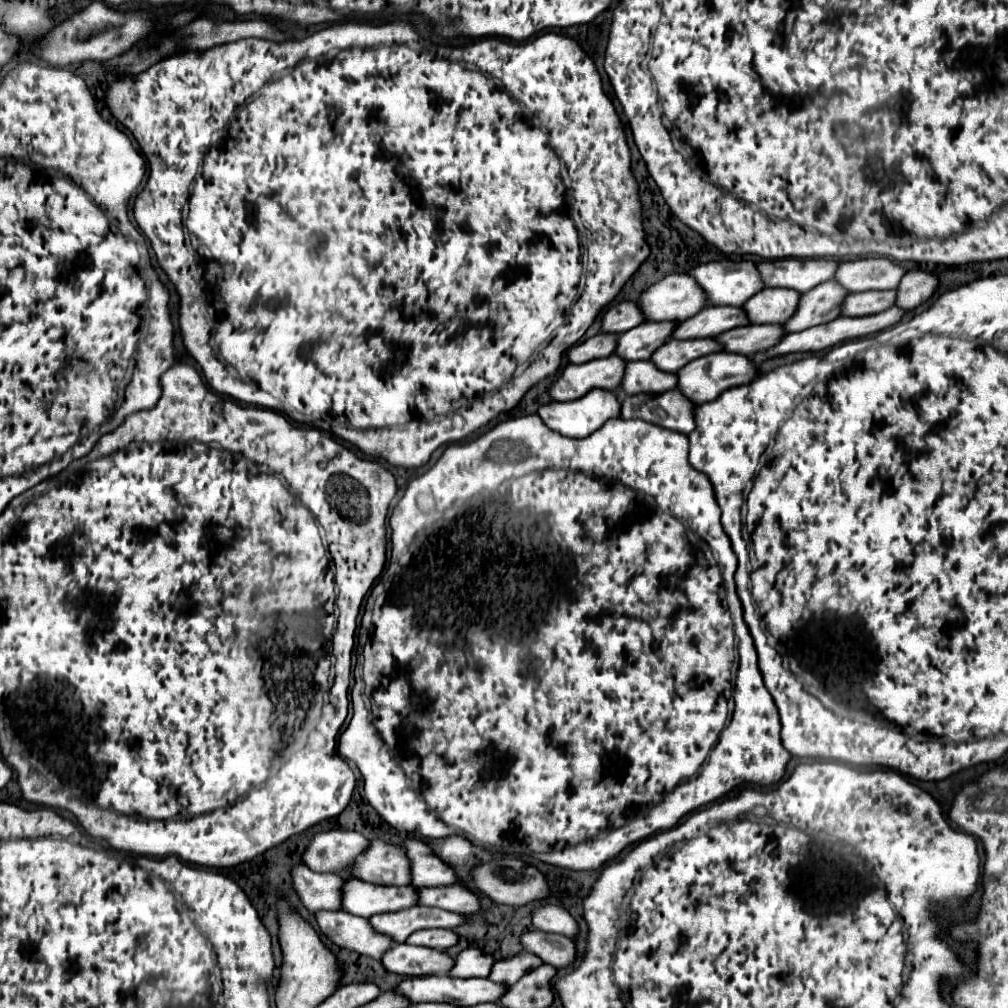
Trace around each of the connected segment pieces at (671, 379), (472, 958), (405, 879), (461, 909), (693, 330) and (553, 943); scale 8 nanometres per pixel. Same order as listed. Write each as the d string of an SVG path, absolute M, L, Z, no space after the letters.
M628 362L626 366L626 374L622 380L622 390L626 394L658 394L658 392L666 392L678 386L678 374L670 374L670 372L662 372L658 368L654 368L654 364L648 362Z
M468 948L456 956L456 966L450 970L450 976L456 978L488 978L490 970L494 966L494 958L490 954L484 954L478 948Z
M372 840L370 848L362 856L356 858L354 874L364 882L386 884L386 886L408 886L412 882L410 860L406 856L406 848L404 846L394 846L394 844L384 844L382 840Z
M452 884L452 886L436 886L436 888L418 888L418 894L422 896L420 904L424 906L436 906L442 910L458 912L464 916L476 914L480 910L480 896L472 892L466 886Z
M706 306L690 320L684 320L676 332L674 338L714 338L722 332L728 332L738 326L748 326L750 320L744 312L744 308L734 306Z
M542 930L522 934L522 946L554 968L568 968L570 964L574 964L578 952L576 944L570 938Z

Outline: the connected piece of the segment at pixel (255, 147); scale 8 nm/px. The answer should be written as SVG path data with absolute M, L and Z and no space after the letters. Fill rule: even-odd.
M350 22L350 24L334 24L334 26L330 26L330 28L324 28L324 30L320 30L320 32L316 32L316 34L312 34L312 36L308 36L308 38L304 38L304 40L300 40L300 42L282 42L282 44L276 44L276 42L270 42L270 40L260 40L260 38L248 38L248 40L238 40L238 42L230 42L230 44L222 44L222 46L216 46L216 48L212 48L212 50L208 50L208 52L204 52L204 54L196 54L196 52L188 52L188 54L180 54L180 56L170 56L170 58L166 58L166 60L162 60L162 62L158 62L158 64L154 64L154 66L150 66L150 68L148 68L148 70L146 70L146 72L142 72L142 74L138 74L138 76L136 76L136 78L128 78L128 80L118 80L118 82L114 82L114 84L110 84L110 86L108 86L108 88L106 88L106 106L108 106L108 110L110 110L110 114L112 114L112 116L114 116L114 118L116 118L116 120L118 120L118 122L122 122L122 124L124 124L124 126L126 126L126 128L128 128L128 130L130 130L130 132L132 132L132 136L134 136L134 138L136 138L136 142L138 142L138 146L140 146L140 150L142 150L142 152L144 152L144 156L146 156L146 160L148 160L148 164L150 164L150 176L148 176L148 182L146 182L146 186L144 186L144 190L142 190L142 192L140 192L140 194L138 194L138 196L136 196L136 200L134 200L134 208L132 208L132 212L134 212L134 220L136 220L136 224L138 224L138 226L140 226L140 230L142 230L142 232L144 232L144 236L146 236L146 238L148 238L148 240L150 240L150 244L152 244L152 248L154 248L154 252L156 252L156 258L158 258L158 264L160 264L160 268L162 268L162 270L164 270L164 272L166 272L166 276L168 276L168 280L170 280L170 282L172 282L172 284L174 284L174 288L176 288L176 292L178 292L178 296L180 296L180 318L178 318L178 322L180 322L180 334L182 334L182 340L184 340L184 346L186 346L186 350L188 350L188 352L190 352L190 354L192 354L192 356L194 356L194 358L196 358L196 362L198 362L198 364L200 364L200 368L202 368L202 372L204 372L204 376L206 376L206 380L208 380L208 384L210 384L210 386L212 386L212 390L216 390L216 392L218 392L218 393L220 393L220 394L224 394L224 395L227 395L227 396L228 396L228 397L230 397L230 398L234 398L234 400L240 400L240 402L244 402L244 404L256 404L256 406L260 406L260 408L270 408L270 404L272 404L272 410L278 410L278 412L282 412L282 414L286 414L286 416L288 416L288 418L292 418L292 416L290 416L290 414L288 414L288 408L292 408L292 410L296 410L296 412L300 412L300 414L304 414L304 416L306 416L306 420L310 420L310 422L312 422L312 424L314 424L314 426L318 426L318 428L320 428L320 430L324 430L324 432L330 432L330 434L334 434L334 436L336 436L336 437L337 437L337 438L339 438L339 439L340 439L340 440L342 440L342 441L344 441L344 442L345 442L345 443L348 443L348 444L350 444L350 445L352 445L352 446L353 446L353 447L355 447L355 448L356 448L356 449L358 449L358 450L360 450L360 452L361 452L361 453L362 453L362 454L364 454L364 455L365 455L365 456L367 456L367 457L371 457L371 458L376 458L376 459L380 459L380 460L384 460L384 462L385 462L385 463L386 463L386 464L388 464L388 465L389 465L389 466L392 466L392 467L402 467L402 468L420 468L420 466L424 466L424 464L426 464L426 462L428 462L428 460L430 460L430 456L432 456L432 452L434 452L434 450L436 450L436 448L440 448L440 446L442 446L442 444L450 444L450 442L458 442L458 440L464 440L464 438L466 438L466 436L472 436L472 434L474 434L474 432L476 432L476 430L480 430L480 428L482 428L482 426L486 426L486 424L488 424L488 422L490 422L490 420L494 420L494 418L496 418L496 416L498 416L498 414L501 414L501 413L502 413L502 412L509 412L509 411L511 411L511 410L512 410L512 409L514 409L514 408L515 408L515 407L516 407L516 406L518 406L518 404L520 404L520 400L522 400L522 398L524 398L524 394L526 394L526 392L528 392L528 390L530 390L530 388L532 388L532 386L534 386L534 384L538 384L538 382L542 382L542 380L544 380L544 378L550 378L550 376L556 376L556 374L558 374L558 368L560 368L560 364L562 364L562 356L564 356L564 352L566 352L566 350L568 350L568 348L572 348L572 346L574 346L574 344L576 344L576 342L578 342L578 340L580 340L580 338L582 338L582 336L584 336L584 334L586 334L586 330L588 330L588 328L590 328L590 326L592 326L592 324L594 324L594 320L596 320L596 316L598 316L598 314L600 314L600 310L602 310L602 308L604 308L604 306L606 306L606 304L610 304L610 302L612 302L612 300L614 300L614 298L616 298L616 296L618 296L618 292L620 292L620 290L622 290L622 286L624 286L624 284L626 284L626 282L628 282L628 280L630 280L630 276L632 276L632 274L634 274L634 272L636 272L636 270L638 270L638 268L640 268L640 264L642 264L642 262L644 262L644 260L646 260L646 258L648 258L648 256L650 256L650 246L648 246L648 242L646 242L646 234L644 234L644 226L642 226L642 202L640 202L640 196L638 196L638 184L636 184L636 178L634 178L634 174L632 174L632 170L631 170L631 152L630 152L630 148L628 148L628 144L626 144L626 134L624 134L624 126L622 126L622 122L620 122L620 118L618 118L618 114L616 114L616 110L614 110L614 106L612 106L612 102L610 102L610 100L608 100L608 98L606 98L606 94L604 94L604 92L602 92L602 82L600 82L600 74L598 74L598 70L596 70L596 66L594 66L594 60L592 60L592 58L590 58L590 56L588 56L588 54L586 54L586 52L584 52L584 50L582 50L582 48L580 48L580 46L578 46L578 44L576 44L576 42L574 42L574 40L570 40L570 38L564 38L564 36L560 36L560 34L552 34L552 32L550 32L550 34L542 34L542 36L538 36L538 38L534 38L534 40L528 40L528 42L510 42L510 40L498 40L498 38L484 38L484 40L478 40L478 42L474 42L474 44L470 44L470 46L438 46L438 44L436 44L436 42L426 42L426 40L424 40L424 38L422 38L422 36L418 36L418 32L416 32L416 30L414 30L414 26L412 26L412 24L410 24L410 22L388 22L388 24L382 24L382 26L372 26L372 24L354 24L354 22ZM206 152L216 152L216 158L210 158L210 156L208 156L208 160L206 160ZM186 202L190 202L190 212L188 212L188 218L186 218L186 228L188 228L188 240L186 240L186 238L184 238L184 230L182 230L182 208L184 208L184 204L186 204ZM582 246L584 246L584 247L585 247L585 251L586 251L586 255L588 255L588 257L587 257L587 262L586 262L586 284L584 284L584 291L583 291L583 292L582 292L582 296L580 296L580 298L578 298L578 300L576 300L576 296L578 296L578 282L580 282L580 276L582 276L582 272L584 272L584 264L582 264L582 250L584 250L584 248L582 248ZM194 252L198 252L198 272L194 272ZM194 282L198 282L198 286L200 286L200 290L198 290L198 298L194 298ZM472 302L480 302L480 304L482 304L482 306L484 306L484 308L486 308L486 312L484 312L484 308L480 308L480 310L472 310L472 308L470 308L470 306L472 306ZM200 304L204 304L204 306L208 306L208 312L212 312L212 318L214 318L214 348L212 348L212 344L210 344L210 334L212 334L212 330L210 330L210 328L208 328L208 322L206 322L206 310L202 310L202 308L200 308ZM532 354L534 354L534 356L538 356L538 360L534 360L534 364L530 364L530 366L528 366L528 362L530 362L530 358L532 358ZM406 424L414 424L414 426L416 426L416 428L414 428L414 430L400 430L400 428L402 428L402 426L406 426Z

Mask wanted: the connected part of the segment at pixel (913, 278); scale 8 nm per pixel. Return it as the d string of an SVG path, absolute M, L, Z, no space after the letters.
M926 270L908 272L898 286L896 306L904 308L904 310L914 310L916 306L920 306L928 298L932 298L932 294L938 290L938 284L940 284L940 280L932 272L926 272Z

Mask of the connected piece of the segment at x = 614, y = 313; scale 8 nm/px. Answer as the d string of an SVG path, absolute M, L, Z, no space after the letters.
M618 302L618 304L610 306L608 312L604 314L602 330L622 334L622 332L636 328L642 322L646 322L646 316L636 302Z

